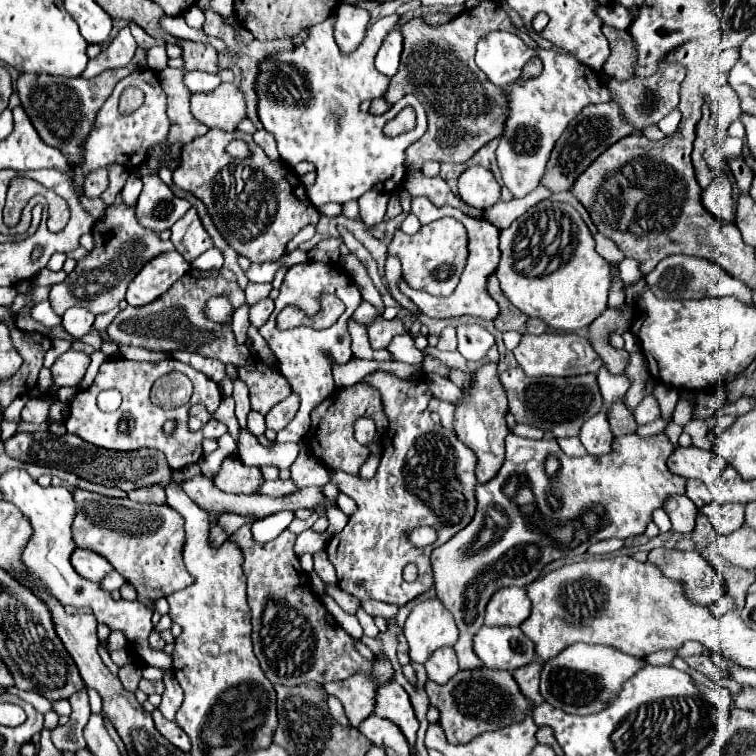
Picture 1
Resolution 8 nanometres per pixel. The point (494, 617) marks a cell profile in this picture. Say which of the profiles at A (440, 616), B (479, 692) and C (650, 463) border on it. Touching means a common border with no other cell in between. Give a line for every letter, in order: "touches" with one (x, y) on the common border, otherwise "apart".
A: apart
B: apart
C: touches (494, 593)

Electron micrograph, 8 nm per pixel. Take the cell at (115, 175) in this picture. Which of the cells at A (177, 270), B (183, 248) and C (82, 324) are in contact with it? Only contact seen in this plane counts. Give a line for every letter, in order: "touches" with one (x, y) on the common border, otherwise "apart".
A: apart
B: apart
C: apart

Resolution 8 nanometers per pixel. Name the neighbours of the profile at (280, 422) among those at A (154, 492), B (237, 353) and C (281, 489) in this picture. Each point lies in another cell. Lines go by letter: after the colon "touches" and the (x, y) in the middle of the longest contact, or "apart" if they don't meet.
A: apart
B: apart
C: apart

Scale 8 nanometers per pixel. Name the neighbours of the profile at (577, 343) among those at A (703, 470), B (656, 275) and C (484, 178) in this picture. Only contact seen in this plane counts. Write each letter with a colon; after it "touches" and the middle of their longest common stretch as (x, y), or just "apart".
A: apart
B: apart
C: apart

